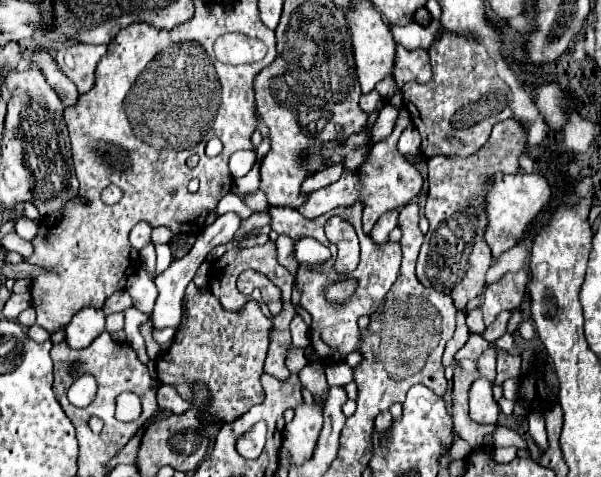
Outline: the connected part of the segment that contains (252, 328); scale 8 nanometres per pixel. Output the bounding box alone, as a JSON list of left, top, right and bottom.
[156,284,270,423]

